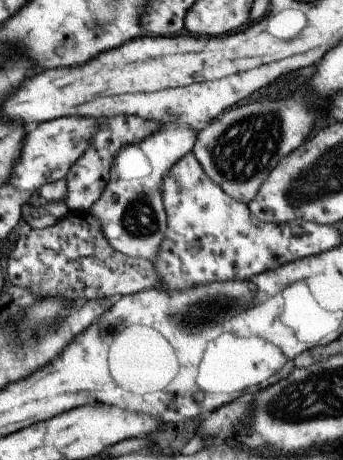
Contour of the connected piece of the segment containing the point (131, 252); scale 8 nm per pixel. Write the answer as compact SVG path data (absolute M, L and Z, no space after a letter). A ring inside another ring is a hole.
M164 123L160 131L152 133L150 137L138 143L130 143L116 153L110 165L111 178L106 183L102 195L87 209L100 223L100 233L114 251L148 261L152 261L158 255L158 247L166 233L160 183L166 171L182 155L191 151L194 140L194 131L190 131L188 127Z

